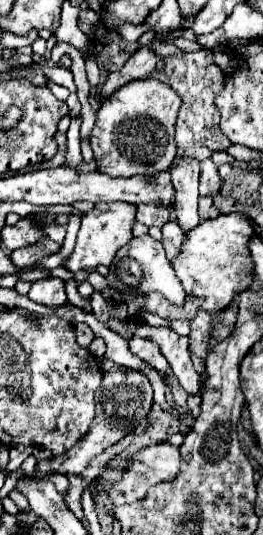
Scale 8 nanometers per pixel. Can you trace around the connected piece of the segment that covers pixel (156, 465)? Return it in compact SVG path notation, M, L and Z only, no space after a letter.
M171 443L145 447L133 457L133 461L129 461L129 469L123 473L123 479L115 489L109 491L109 497L115 505L143 499L149 487L161 481L171 481L177 475L179 459L179 449Z

